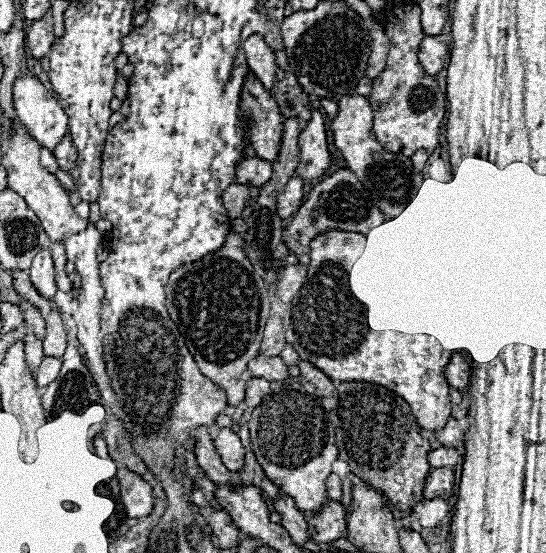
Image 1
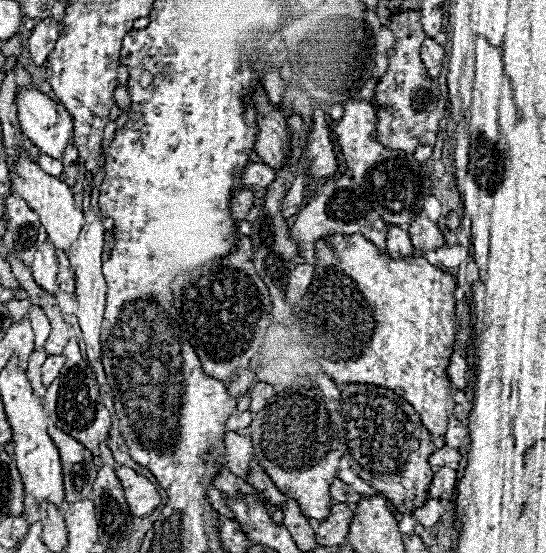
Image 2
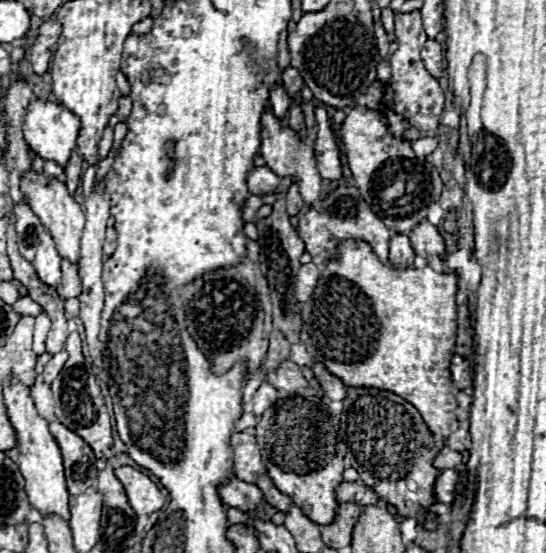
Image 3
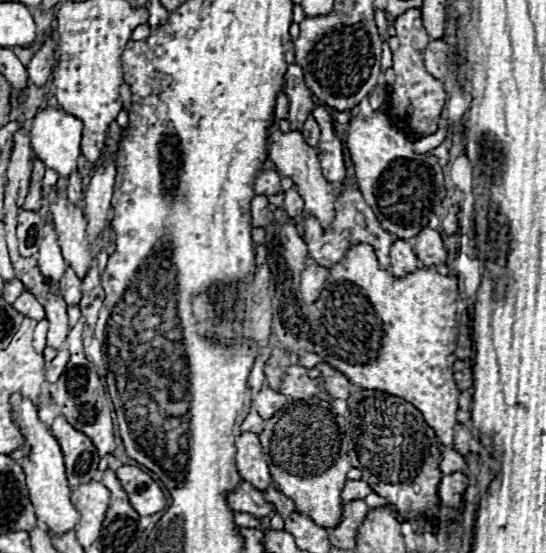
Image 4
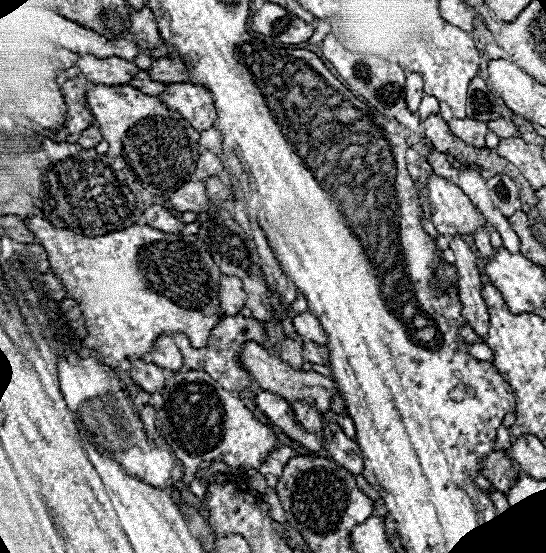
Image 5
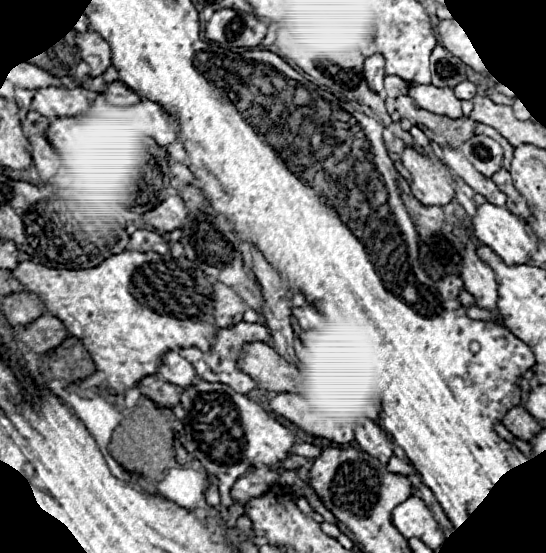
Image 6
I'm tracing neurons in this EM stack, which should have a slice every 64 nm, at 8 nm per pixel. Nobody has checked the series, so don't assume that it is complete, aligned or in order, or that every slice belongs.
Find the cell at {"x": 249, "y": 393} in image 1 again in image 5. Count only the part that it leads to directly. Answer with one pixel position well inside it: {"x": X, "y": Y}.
{"x": 207, "y": 163}

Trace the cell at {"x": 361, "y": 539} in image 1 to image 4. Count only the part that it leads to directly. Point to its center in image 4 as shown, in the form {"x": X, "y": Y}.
{"x": 382, "y": 552}

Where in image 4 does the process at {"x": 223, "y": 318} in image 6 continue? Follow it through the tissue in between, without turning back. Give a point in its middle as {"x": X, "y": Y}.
{"x": 312, "y": 280}

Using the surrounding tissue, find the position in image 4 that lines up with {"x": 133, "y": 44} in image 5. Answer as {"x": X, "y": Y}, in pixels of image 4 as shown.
{"x": 277, "y": 548}

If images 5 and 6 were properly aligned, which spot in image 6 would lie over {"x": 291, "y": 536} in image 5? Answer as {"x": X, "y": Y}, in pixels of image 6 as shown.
{"x": 337, "y": 529}

